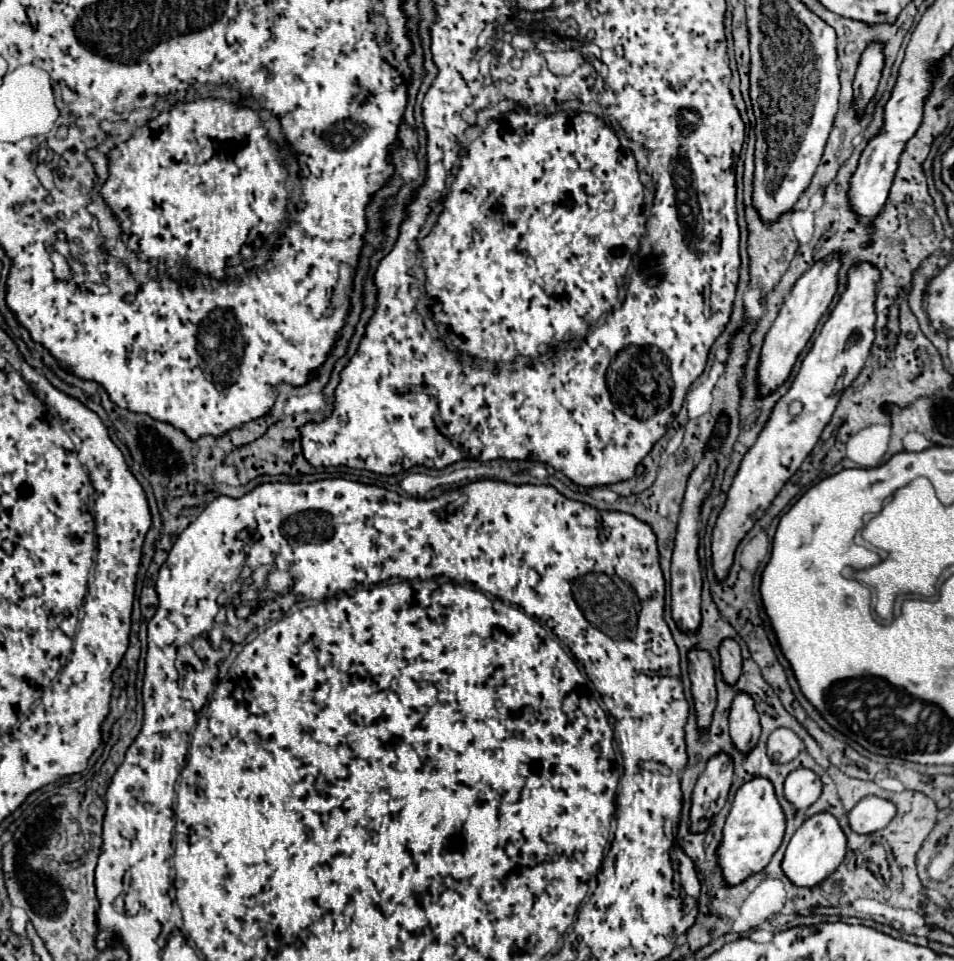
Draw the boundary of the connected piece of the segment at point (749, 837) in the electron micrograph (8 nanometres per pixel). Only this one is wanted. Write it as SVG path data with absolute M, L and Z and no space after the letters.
M755 778L743 784L735 794L733 806L723 826L723 840L717 848L717 864L721 868L725 884L737 886L749 876L761 872L781 846L783 834L785 834L785 818L771 782Z

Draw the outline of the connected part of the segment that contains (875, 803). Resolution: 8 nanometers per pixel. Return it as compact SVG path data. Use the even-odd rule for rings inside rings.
M867 796L857 802L849 812L849 826L857 834L871 834L883 830L895 816L893 802L887 802L879 796Z

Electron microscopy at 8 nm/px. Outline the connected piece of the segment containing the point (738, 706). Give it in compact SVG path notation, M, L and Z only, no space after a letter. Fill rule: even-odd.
M737 694L733 704L731 704L731 714L729 714L729 736L731 742L735 744L737 750L743 754L751 752L759 740L761 726L759 726L759 716L753 708L753 700L747 694Z

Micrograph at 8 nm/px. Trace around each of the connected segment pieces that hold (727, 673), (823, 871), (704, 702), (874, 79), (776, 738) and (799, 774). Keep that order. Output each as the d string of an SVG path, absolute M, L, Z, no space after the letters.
M725 640L719 648L719 656L721 656L721 674L723 674L723 682L727 684L735 684L741 676L741 650L739 644L735 640Z
M815 814L807 818L801 824L801 828L791 836L781 862L781 870L795 886L813 888L835 872L835 868L845 858L845 850L847 850L847 838L839 828L837 820L831 814Z
M691 650L689 652L689 680L691 680L691 694L693 694L693 706L697 716L697 728L709 730L713 710L715 710L715 670L713 660L703 650Z
M871 42L859 62L857 68L857 76L853 82L853 90L855 90L855 106L859 106L859 110L863 110L863 106L867 106L867 102L875 96L877 92L877 84L881 78L881 70L883 70L883 44L881 42Z
M777 728L767 740L767 756L773 764L791 762L801 752L801 740L795 732L787 728Z
M795 770L787 776L783 792L785 800L789 800L795 808L809 808L821 794L821 780L811 770Z

